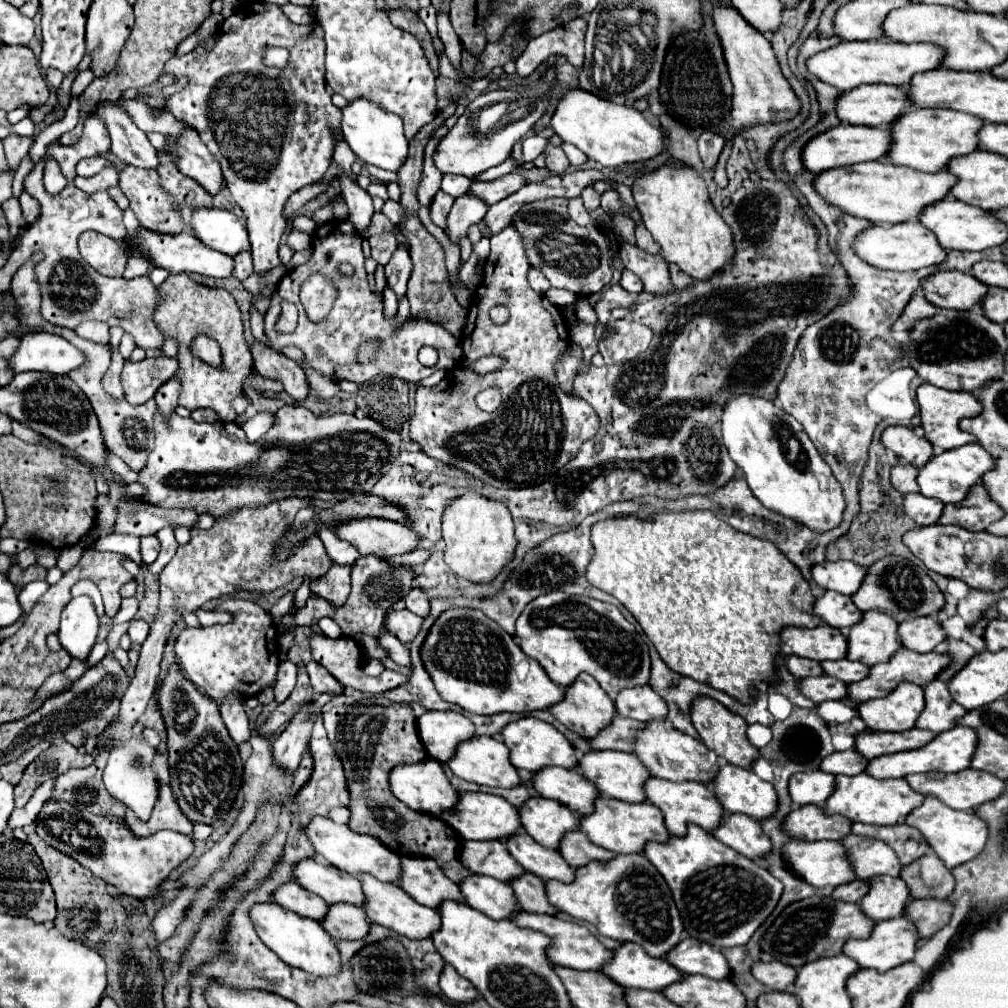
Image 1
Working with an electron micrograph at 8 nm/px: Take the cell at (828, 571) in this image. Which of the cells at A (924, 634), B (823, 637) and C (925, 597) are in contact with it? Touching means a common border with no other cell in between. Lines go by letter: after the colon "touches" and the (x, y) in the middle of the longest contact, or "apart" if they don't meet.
A: apart
B: apart
C: touches (860, 584)

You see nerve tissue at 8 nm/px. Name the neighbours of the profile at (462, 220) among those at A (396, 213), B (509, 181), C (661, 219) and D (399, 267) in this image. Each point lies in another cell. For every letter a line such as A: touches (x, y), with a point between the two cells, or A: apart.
A: apart
B: touches (478, 197)
C: apart
D: apart

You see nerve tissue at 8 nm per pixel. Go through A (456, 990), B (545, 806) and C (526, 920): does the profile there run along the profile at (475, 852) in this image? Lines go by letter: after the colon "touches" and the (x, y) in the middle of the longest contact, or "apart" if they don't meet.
A: apart
B: apart
C: apart

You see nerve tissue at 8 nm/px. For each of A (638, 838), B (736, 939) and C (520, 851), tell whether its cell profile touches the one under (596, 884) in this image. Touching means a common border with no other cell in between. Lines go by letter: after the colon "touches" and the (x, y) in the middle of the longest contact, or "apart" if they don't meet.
A: touches (628, 852)
B: touches (669, 890)
C: touches (562, 881)

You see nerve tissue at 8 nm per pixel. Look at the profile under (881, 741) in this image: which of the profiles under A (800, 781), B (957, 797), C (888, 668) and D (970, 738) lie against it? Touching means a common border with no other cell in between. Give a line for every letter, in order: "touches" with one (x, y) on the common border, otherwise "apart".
A: apart
B: apart
C: apart
D: touches (902, 751)

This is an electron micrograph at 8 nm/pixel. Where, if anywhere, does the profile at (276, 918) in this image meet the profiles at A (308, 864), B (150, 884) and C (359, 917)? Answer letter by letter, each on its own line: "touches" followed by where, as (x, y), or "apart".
A: apart
B: apart
C: touches (325, 931)

